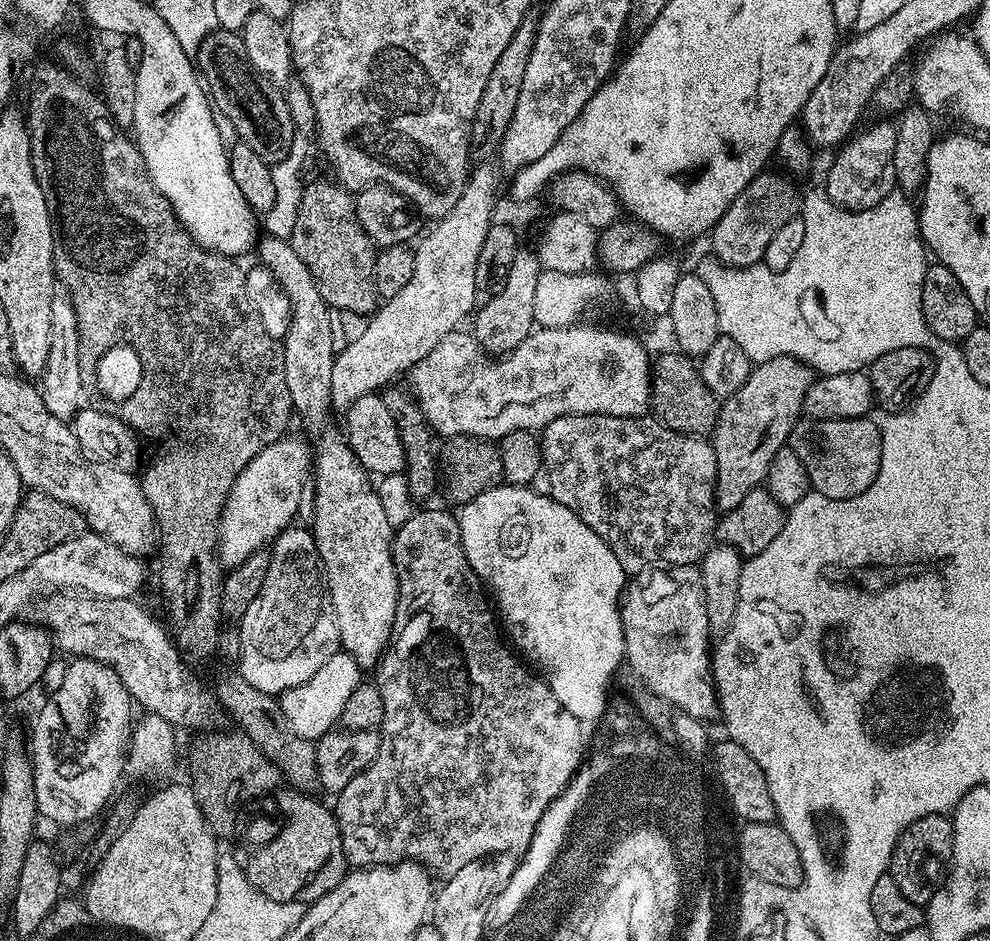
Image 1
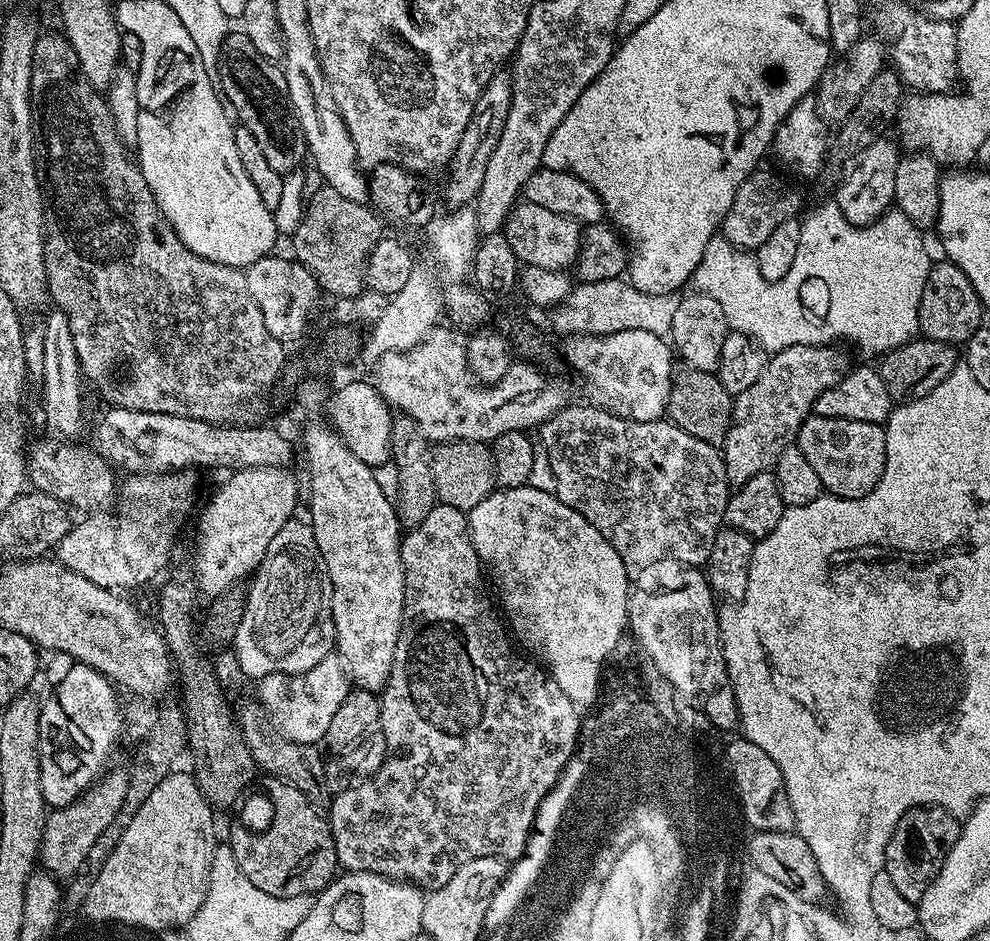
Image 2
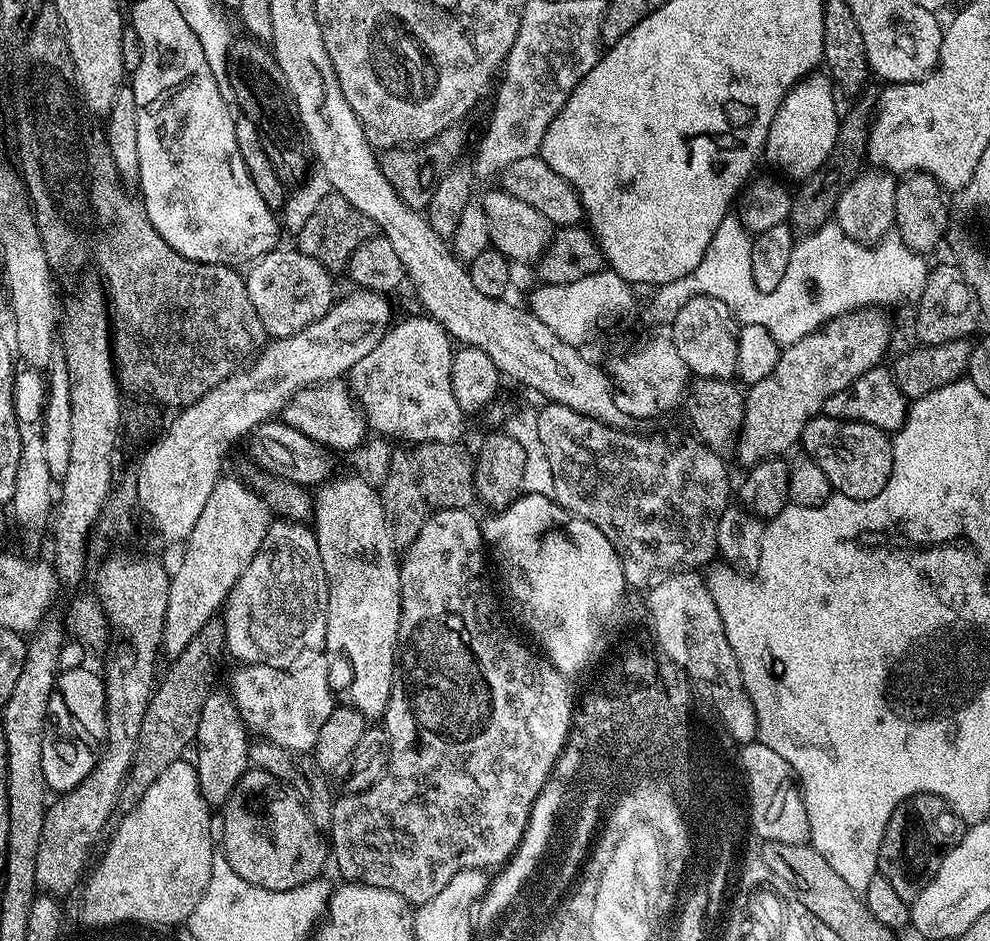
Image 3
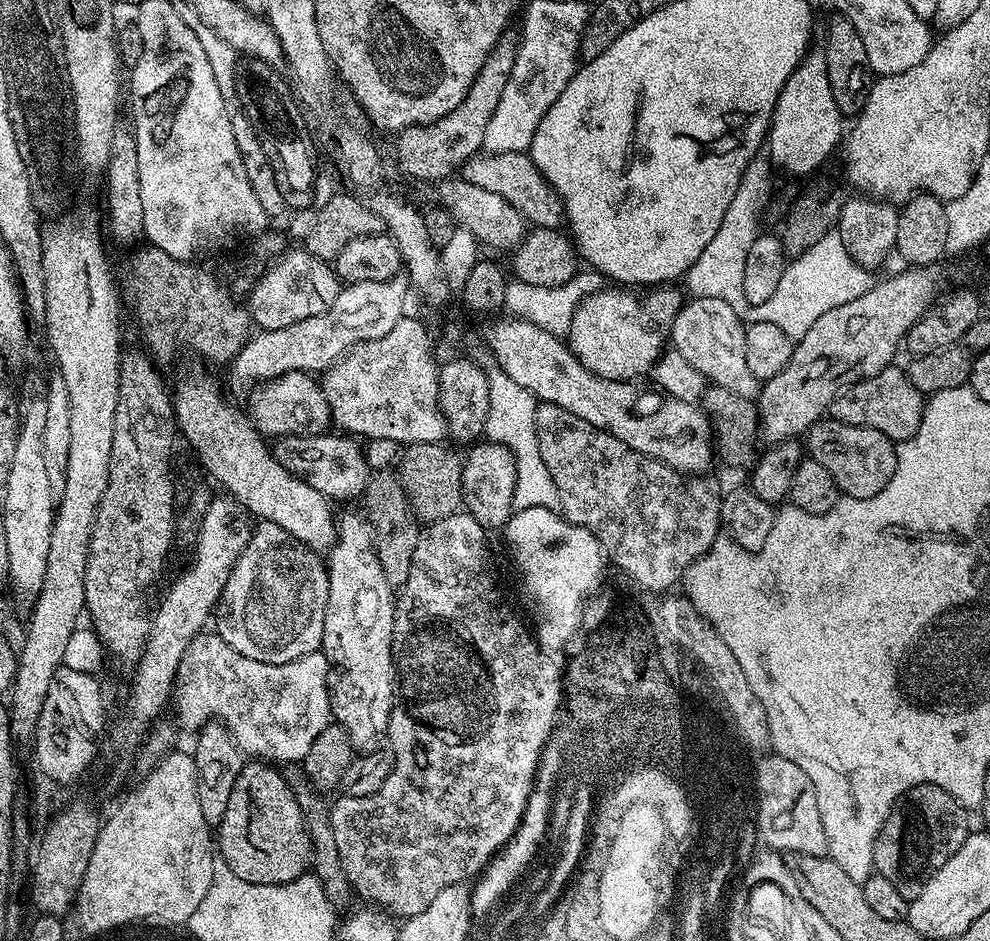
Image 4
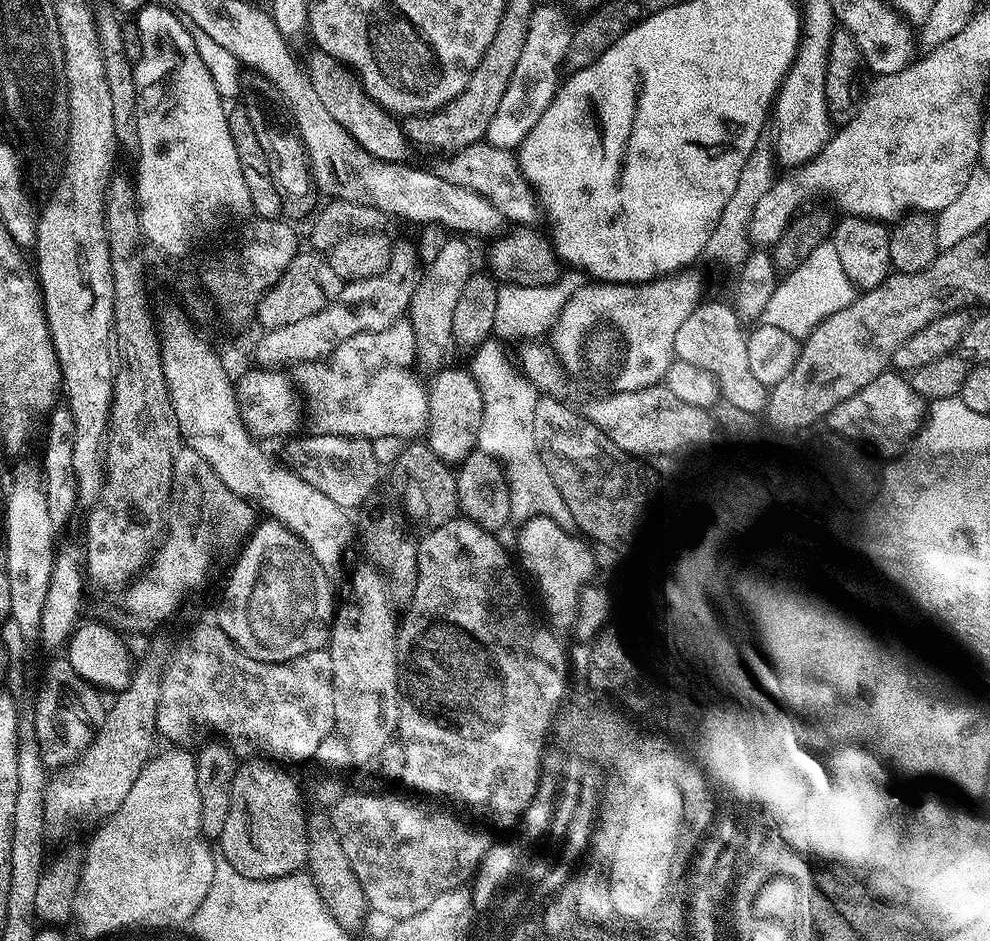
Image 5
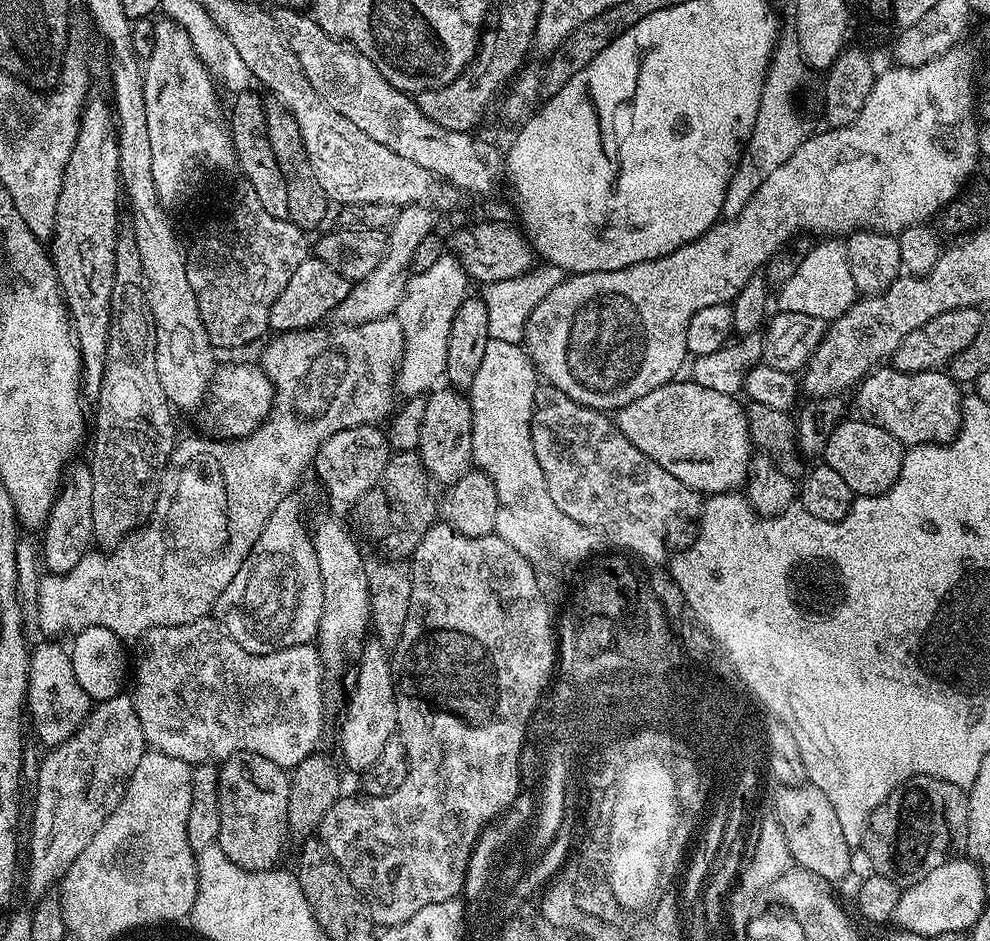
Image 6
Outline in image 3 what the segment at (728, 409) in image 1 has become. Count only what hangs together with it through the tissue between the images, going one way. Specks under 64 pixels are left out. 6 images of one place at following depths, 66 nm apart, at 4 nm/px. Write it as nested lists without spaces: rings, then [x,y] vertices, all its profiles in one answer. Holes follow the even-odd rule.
[[[879,307],[857,308],[855,312],[847,312],[827,320],[817,332],[811,332],[802,337],[798,342],[787,345],[778,358],[778,366],[762,378],[762,382],[751,385],[744,397],[744,425],[740,428],[734,449],[735,459],[740,459],[744,466],[755,466],[761,460],[771,460],[783,457],[784,451],[791,444],[800,444],[800,436],[804,432],[806,422],[815,416],[821,415],[826,398],[830,394],[838,394],[850,386],[866,370],[881,367],[884,355],[888,352],[888,343],[892,340],[892,328],[888,325],[887,311]]]

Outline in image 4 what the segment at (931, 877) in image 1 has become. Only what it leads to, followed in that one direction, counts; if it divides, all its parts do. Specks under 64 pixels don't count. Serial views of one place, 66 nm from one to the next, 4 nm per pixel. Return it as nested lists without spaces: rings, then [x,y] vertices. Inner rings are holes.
[[[919,784],[917,788],[912,788],[904,793],[902,799],[893,808],[880,828],[876,843],[872,845],[872,863],[875,871],[881,876],[890,878],[890,882],[894,882],[894,886],[898,886],[898,890],[906,898],[917,896],[922,887],[921,878],[927,878],[938,871],[960,849],[960,843],[970,835],[968,816],[969,813],[945,788],[933,788],[926,784]]]

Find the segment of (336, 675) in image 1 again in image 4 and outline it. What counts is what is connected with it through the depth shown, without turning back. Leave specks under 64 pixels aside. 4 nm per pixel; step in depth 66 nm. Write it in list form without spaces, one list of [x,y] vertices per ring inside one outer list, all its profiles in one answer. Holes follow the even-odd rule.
[[[205,630],[192,639],[190,646],[186,646],[182,660],[178,662],[170,708],[176,711],[175,723],[192,732],[199,731],[208,721],[220,721],[245,757],[263,758],[268,762],[300,762],[310,754],[315,739],[333,719],[328,668],[330,660],[323,651],[311,652],[285,664],[258,662],[254,658],[246,658],[246,654],[238,654],[238,650],[223,640],[219,632]]]

